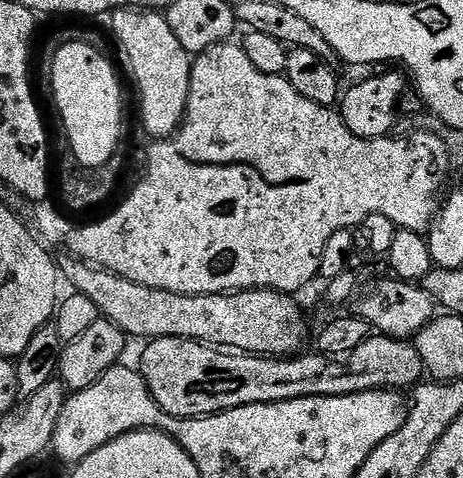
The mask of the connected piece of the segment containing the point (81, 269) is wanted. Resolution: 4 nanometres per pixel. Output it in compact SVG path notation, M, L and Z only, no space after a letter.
M66 256L60 262L60 274L71 282L77 293L92 300L99 315L105 321L116 324L131 339L153 340L155 338L187 338L193 342L201 342L211 348L225 348L240 354L257 354L259 356L294 356L303 349L306 342L306 318L302 310L293 301L291 295L277 290L239 290L233 294L202 294L198 298L191 294L164 292L156 288L148 288L136 284L110 270L89 265L73 256Z

